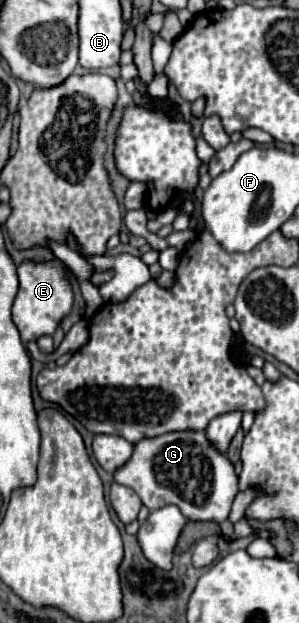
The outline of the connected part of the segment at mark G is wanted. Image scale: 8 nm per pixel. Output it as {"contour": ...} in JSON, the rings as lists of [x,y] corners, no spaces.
{"contour":[[[175,431],[143,439],[133,445],[133,455],[113,473],[115,483],[131,487],[147,509],[177,505],[191,521],[221,523],[231,511],[237,493],[237,473],[227,453],[217,451],[207,441],[205,431]]]}

